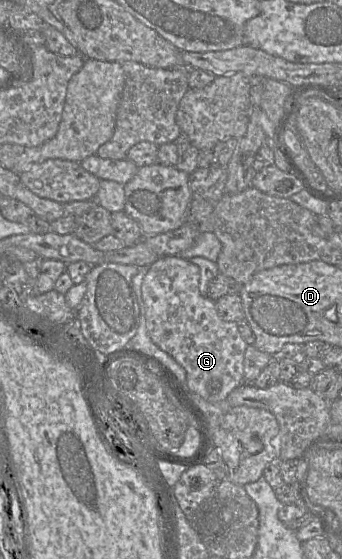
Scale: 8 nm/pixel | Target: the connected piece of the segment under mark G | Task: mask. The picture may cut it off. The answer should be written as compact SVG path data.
M178 255L161 256L148 266L141 285L146 328L151 340L185 369L184 384L189 393L198 394L209 402L220 402L244 382L244 355L248 345L242 338L237 323L220 318L216 301L201 296L199 279L199 268Z

